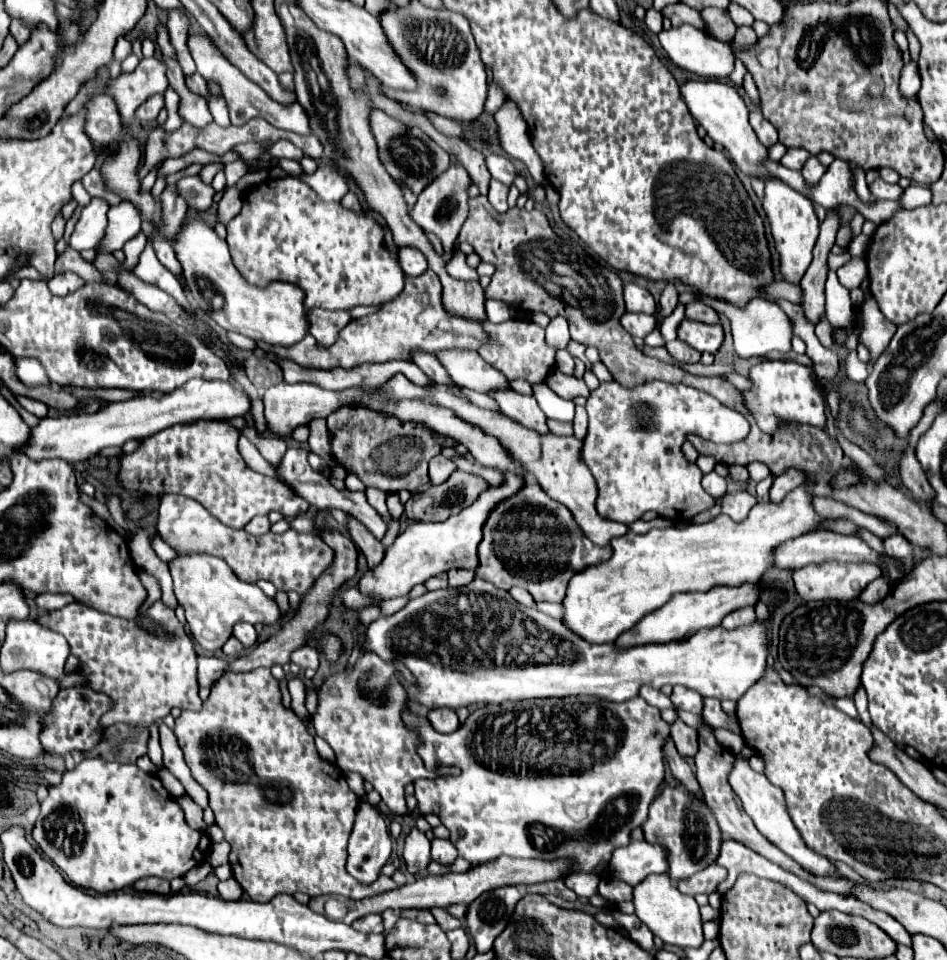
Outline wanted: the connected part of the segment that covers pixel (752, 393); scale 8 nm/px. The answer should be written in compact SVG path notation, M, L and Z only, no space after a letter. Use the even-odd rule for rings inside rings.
M766 360L750 368L748 380L752 386L748 390L742 390L742 400L764 434L776 434L784 424L810 424L826 430L826 400L818 384L812 380L810 366L782 360Z

